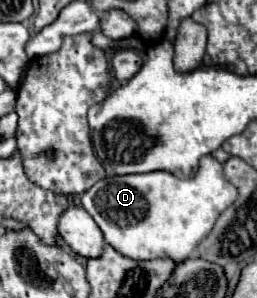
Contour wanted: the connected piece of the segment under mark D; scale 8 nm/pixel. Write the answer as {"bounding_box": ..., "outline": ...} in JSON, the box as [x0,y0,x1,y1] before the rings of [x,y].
{"bounding_box":[82,156,236,264],"outline":[[[204,156],[200,160],[200,170],[192,178],[176,178],[170,172],[148,172],[148,174],[128,174],[128,176],[110,176],[96,182],[90,190],[82,194],[84,210],[100,226],[104,240],[116,248],[122,256],[132,260],[154,260],[170,258],[176,264],[196,254],[196,248],[208,232],[212,232],[220,212],[236,202],[236,188],[224,180],[224,166],[214,156]]]}

